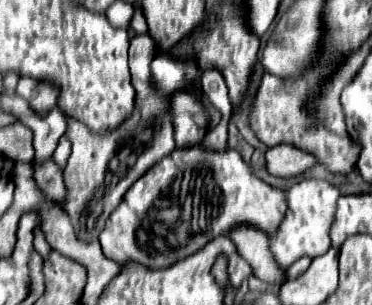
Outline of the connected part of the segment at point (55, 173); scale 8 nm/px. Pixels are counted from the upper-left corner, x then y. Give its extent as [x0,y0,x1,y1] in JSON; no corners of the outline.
[34,159,64,205]

